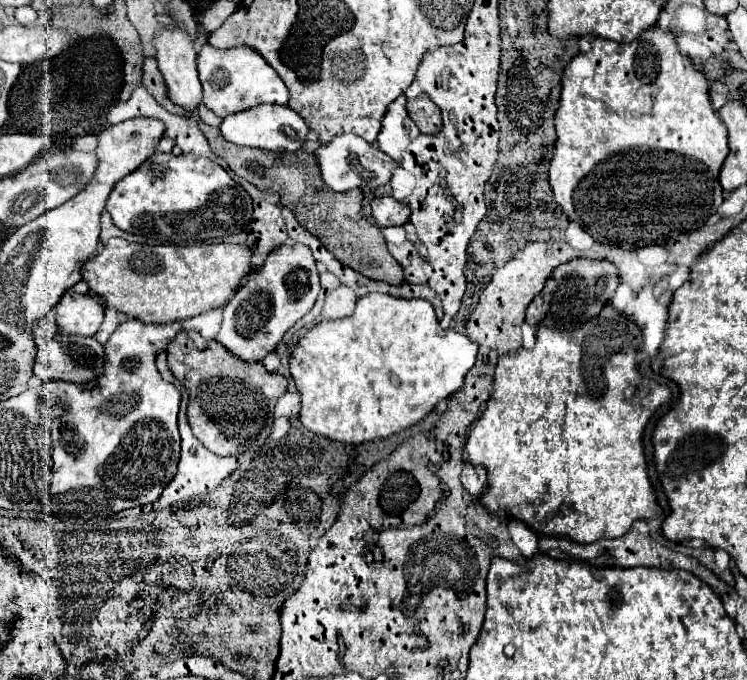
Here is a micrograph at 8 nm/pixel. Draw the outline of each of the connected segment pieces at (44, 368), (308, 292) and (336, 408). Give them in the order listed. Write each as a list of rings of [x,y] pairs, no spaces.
[[[48,313],[46,317],[34,321],[32,325],[34,343],[38,349],[34,373],[42,381],[74,381],[74,383],[86,383],[92,381],[102,373],[104,363],[104,347],[94,337],[78,337],[62,333],[54,321],[54,315]]]
[[[288,239],[270,253],[256,277],[246,279],[234,299],[224,305],[224,321],[216,339],[244,361],[262,361],[266,353],[276,349],[284,333],[312,309],[318,293],[320,279],[310,249]]]
[[[366,293],[364,297],[358,299],[356,309],[354,309],[352,315],[342,317],[342,319],[334,319],[334,321],[320,321],[294,345],[294,351],[290,355],[290,375],[296,383],[298,393],[300,393],[302,409],[298,413],[298,419],[312,433],[328,437],[328,439],[338,441],[338,443],[346,443],[346,445],[384,439],[388,435],[400,433],[400,431],[412,427],[414,423],[422,421],[430,411],[434,411],[438,401],[442,401],[442,399],[450,397],[452,393],[460,391],[462,385],[464,385],[464,375],[470,371],[470,367],[476,361],[476,353],[478,353],[478,345],[474,341],[470,341],[466,335],[460,335],[454,329],[442,329],[440,327],[438,319],[436,319],[436,313],[434,313],[432,305],[426,299],[400,299],[400,297],[392,297],[392,295],[386,295],[386,293]]]

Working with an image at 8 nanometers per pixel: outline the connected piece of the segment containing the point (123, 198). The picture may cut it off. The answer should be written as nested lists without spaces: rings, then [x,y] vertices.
[[[156,153],[142,167],[122,177],[114,185],[106,203],[106,211],[112,215],[116,227],[132,235],[142,235],[150,239],[152,245],[174,243],[174,241],[186,243],[186,241],[204,241],[240,233],[252,219],[252,199],[218,163],[206,157],[190,157],[190,155],[174,157],[172,153]]]

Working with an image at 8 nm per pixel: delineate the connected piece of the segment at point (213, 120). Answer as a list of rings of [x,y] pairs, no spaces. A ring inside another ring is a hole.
[[[198,105],[198,109],[196,109],[196,115],[200,117],[200,121],[204,121],[206,125],[212,125],[212,127],[218,127],[220,125],[220,117],[216,117],[206,105]]]

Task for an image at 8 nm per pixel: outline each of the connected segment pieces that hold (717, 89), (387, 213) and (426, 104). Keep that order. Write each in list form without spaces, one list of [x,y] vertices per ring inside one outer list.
[[[714,81],[710,85],[710,99],[712,99],[712,105],[716,111],[728,103],[728,95],[730,95],[730,91],[722,81]]]
[[[382,195],[382,197],[374,197],[370,201],[372,205],[372,215],[374,219],[382,225],[382,227],[390,227],[390,225],[404,225],[408,221],[410,209],[402,203],[398,203],[394,197],[390,195]]]
[[[420,93],[420,95],[414,97],[414,99],[408,99],[408,101],[406,101],[406,107],[408,107],[410,119],[416,123],[416,127],[418,127],[422,133],[426,133],[426,135],[438,133],[438,129],[440,129],[440,125],[442,125],[440,109],[436,107],[436,103],[434,103],[426,93]]]

